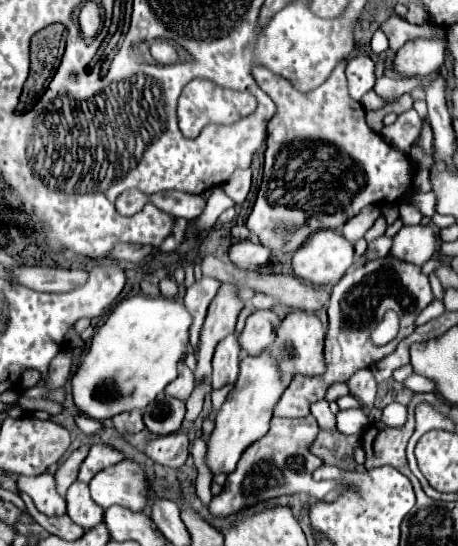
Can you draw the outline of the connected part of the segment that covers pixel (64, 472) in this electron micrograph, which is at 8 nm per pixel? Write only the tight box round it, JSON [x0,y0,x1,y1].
[54,445,90,497]

